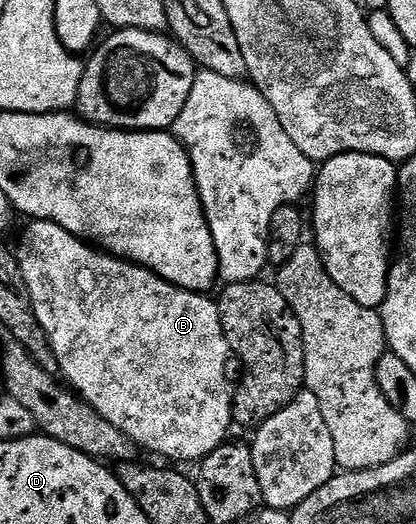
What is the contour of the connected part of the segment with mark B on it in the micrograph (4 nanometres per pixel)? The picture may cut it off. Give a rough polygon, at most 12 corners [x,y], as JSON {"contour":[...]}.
{"contour":[[31,220],[65,384],[145,452],[234,421],[217,300]]}

